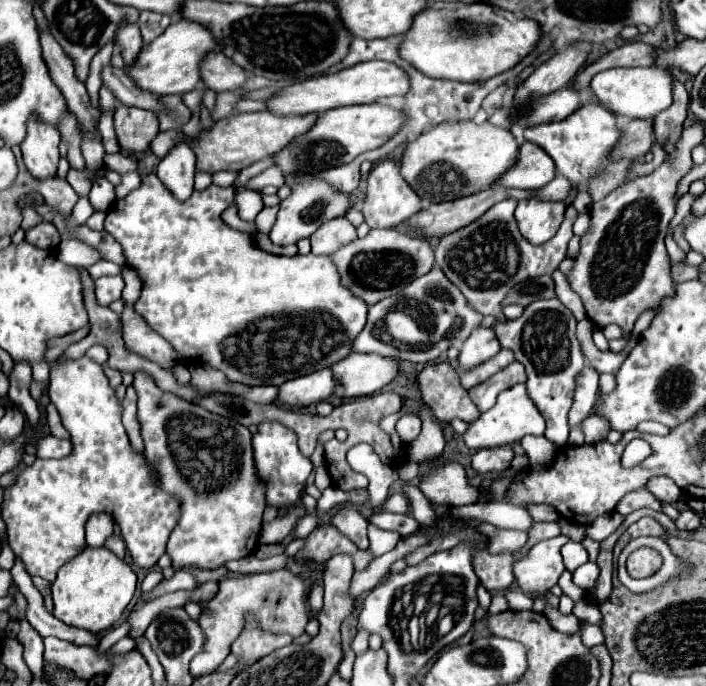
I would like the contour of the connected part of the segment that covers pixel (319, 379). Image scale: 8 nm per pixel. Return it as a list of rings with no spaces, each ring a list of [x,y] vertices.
[[[324,368],[324,372],[312,372],[310,376],[298,376],[282,384],[278,388],[278,402],[292,408],[304,408],[330,398],[334,388],[336,380],[332,378],[332,372]]]

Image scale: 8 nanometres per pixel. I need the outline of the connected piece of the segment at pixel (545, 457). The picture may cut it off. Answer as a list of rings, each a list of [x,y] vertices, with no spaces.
[[[527,435],[520,441],[530,461],[532,470],[541,471],[553,461],[556,454],[555,445],[545,436]]]

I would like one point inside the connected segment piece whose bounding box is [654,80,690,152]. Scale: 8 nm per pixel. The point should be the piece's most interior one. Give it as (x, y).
(668, 124)

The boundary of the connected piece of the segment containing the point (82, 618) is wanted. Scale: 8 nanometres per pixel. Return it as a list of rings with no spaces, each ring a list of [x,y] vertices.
[[[86,546],[58,570],[58,576],[52,584],[54,616],[58,616],[68,626],[102,634],[102,630],[108,630],[122,620],[122,614],[130,604],[134,590],[136,574],[124,560],[120,560],[106,546]]]

